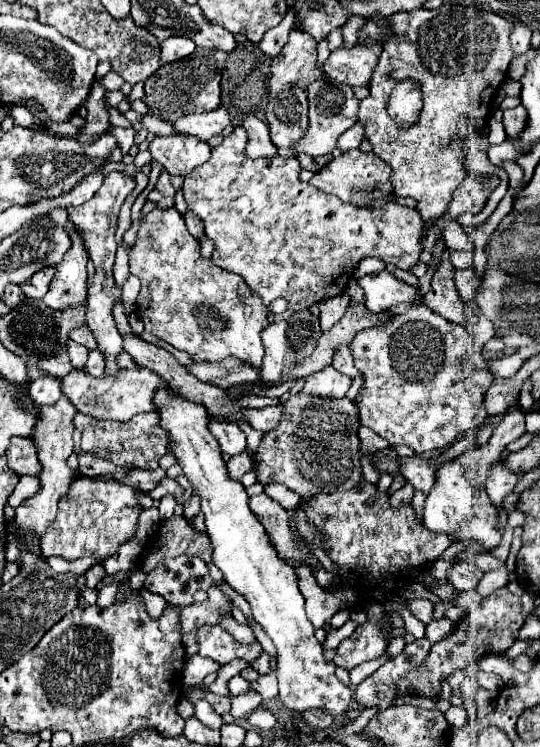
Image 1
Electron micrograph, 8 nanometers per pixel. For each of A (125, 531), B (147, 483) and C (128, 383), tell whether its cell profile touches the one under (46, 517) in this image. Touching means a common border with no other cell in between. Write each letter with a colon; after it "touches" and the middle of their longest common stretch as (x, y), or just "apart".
A: touches (57, 507)
B: apart
C: touches (71, 402)

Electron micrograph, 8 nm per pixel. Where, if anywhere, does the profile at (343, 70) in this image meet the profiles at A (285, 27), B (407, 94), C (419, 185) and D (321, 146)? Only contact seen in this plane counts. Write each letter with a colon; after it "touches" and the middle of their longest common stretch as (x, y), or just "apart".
A: apart
B: apart
C: touches (376, 65)
D: touches (337, 80)

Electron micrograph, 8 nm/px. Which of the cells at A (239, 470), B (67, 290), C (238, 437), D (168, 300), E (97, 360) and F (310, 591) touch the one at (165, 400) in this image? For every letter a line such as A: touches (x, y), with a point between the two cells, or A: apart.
A: touches (228, 473)
B: apart
C: touches (215, 437)
D: apart
E: apart
F: touches (304, 599)

